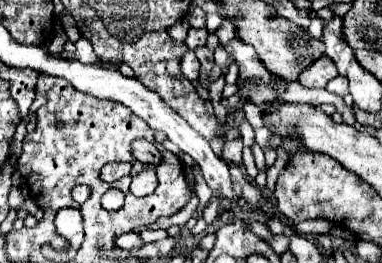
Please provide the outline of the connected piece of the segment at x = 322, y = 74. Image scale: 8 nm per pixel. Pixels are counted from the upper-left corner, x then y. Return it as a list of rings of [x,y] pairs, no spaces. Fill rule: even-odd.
[[[322,57],[318,61],[314,61],[306,71],[302,71],[300,75],[300,83],[304,87],[326,87],[326,83],[330,79],[334,79],[338,75],[336,65],[332,63],[332,59]]]

